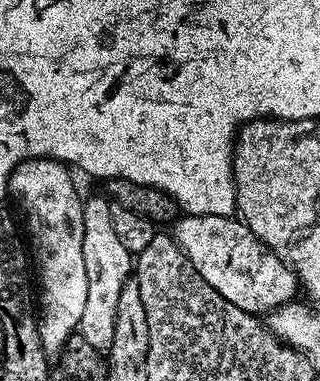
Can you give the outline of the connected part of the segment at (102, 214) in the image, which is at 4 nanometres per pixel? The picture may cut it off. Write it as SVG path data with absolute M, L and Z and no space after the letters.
M86 197L82 202L84 215L84 267L88 270L88 299L84 315L80 315L77 332L82 334L92 347L109 351L112 347L112 331L116 331L116 302L124 283L132 277L132 255L121 246L116 231L112 228L111 202L102 197Z

